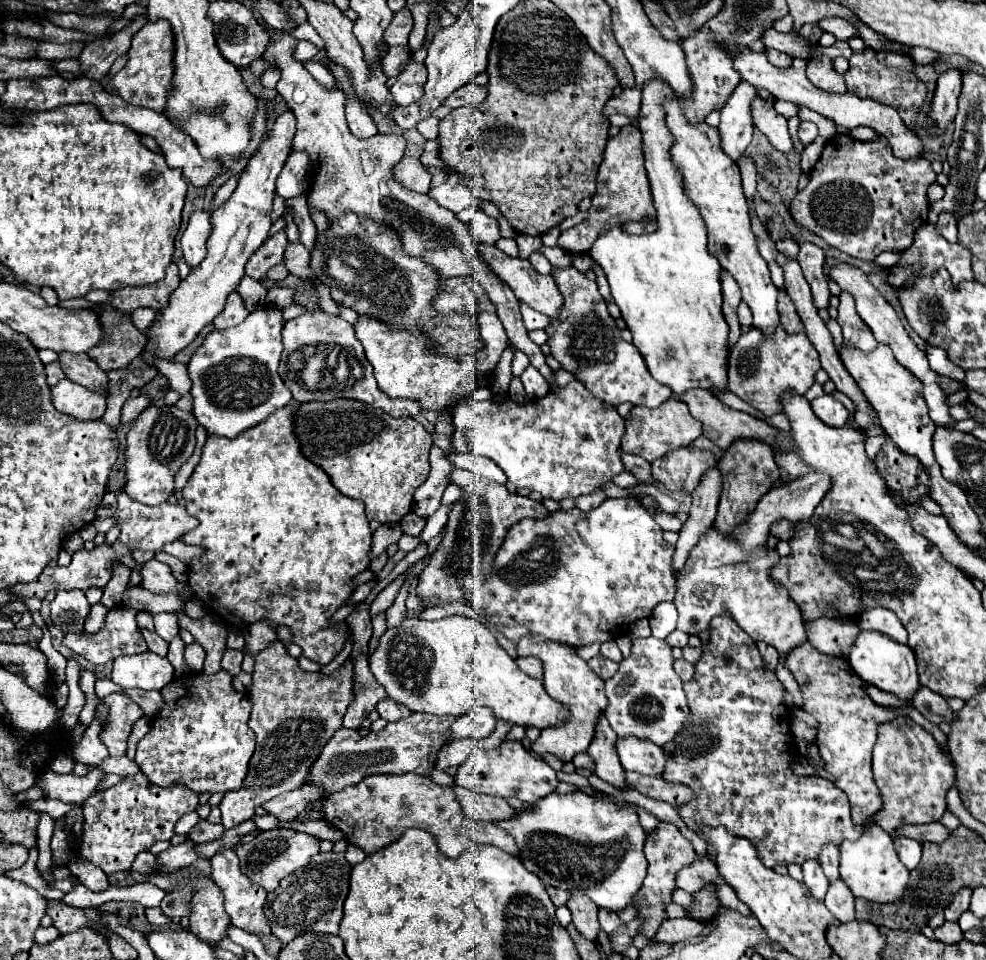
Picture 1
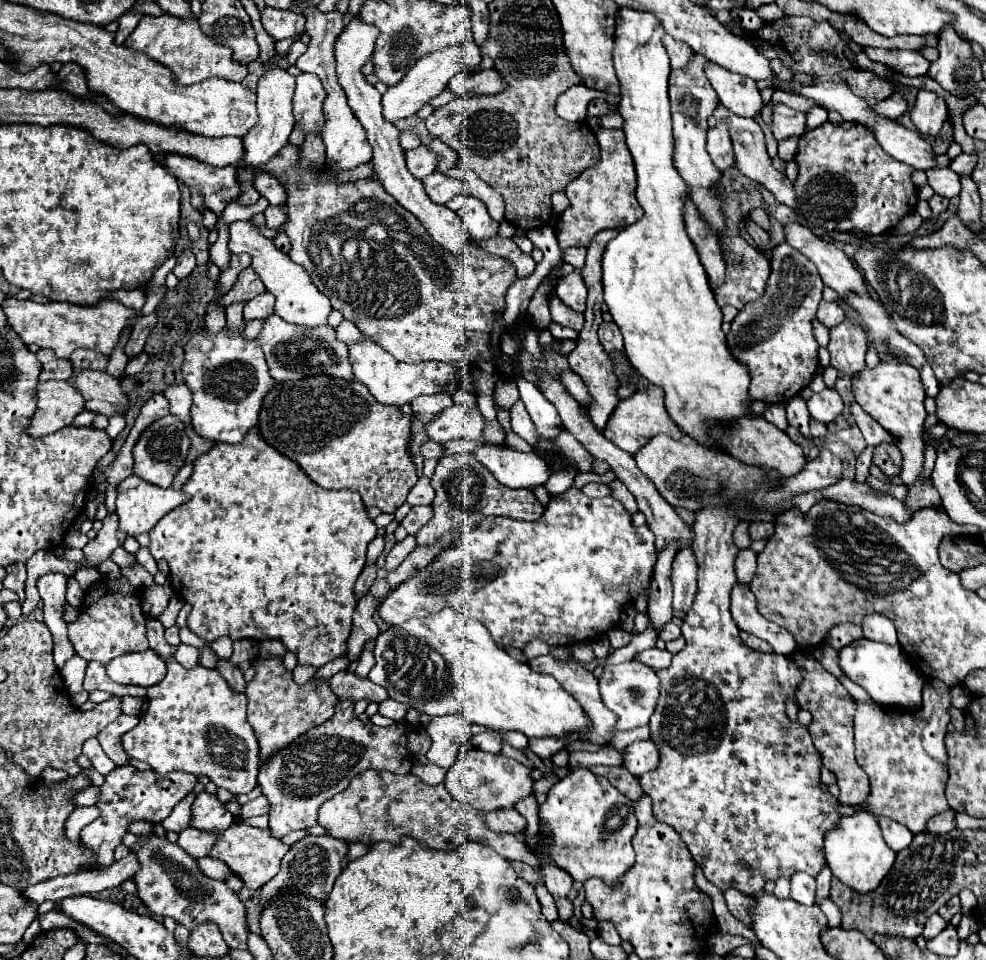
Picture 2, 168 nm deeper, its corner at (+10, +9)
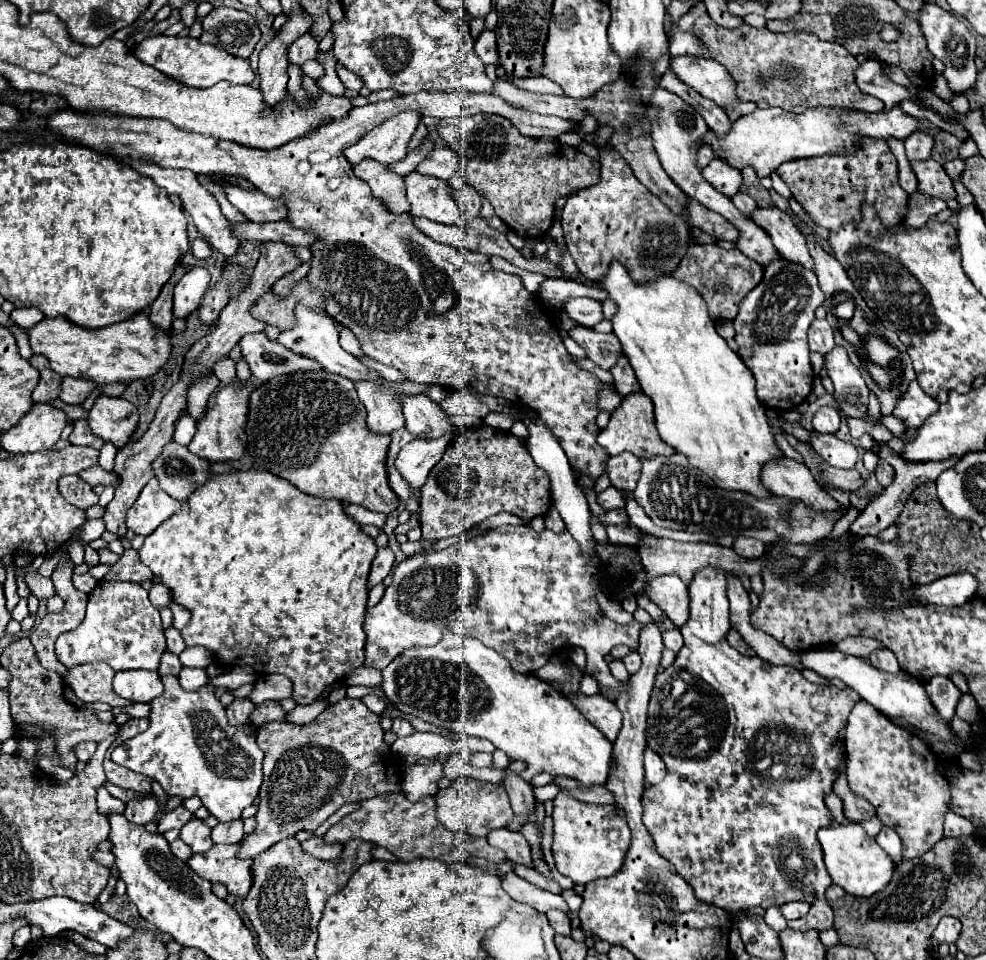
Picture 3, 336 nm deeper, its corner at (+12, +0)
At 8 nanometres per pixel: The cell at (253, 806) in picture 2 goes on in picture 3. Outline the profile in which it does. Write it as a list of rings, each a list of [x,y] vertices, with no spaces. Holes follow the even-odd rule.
[[[242,820],[234,822],[220,822],[216,828],[212,828],[212,840],[214,844],[236,844],[244,838],[244,828]]]

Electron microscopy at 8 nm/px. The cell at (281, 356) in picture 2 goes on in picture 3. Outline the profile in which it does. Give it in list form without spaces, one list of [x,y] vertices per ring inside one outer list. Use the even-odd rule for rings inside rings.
[[[264,332],[242,336],[238,342],[242,358],[248,362],[250,372],[258,380],[270,380],[274,376],[290,374],[296,370],[320,370],[314,360],[298,356],[278,342],[270,342]]]

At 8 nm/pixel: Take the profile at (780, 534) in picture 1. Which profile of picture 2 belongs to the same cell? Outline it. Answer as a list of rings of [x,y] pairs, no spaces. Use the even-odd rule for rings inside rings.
[[[756,521],[750,525],[750,537],[756,539],[768,539],[774,533],[774,523],[772,521]]]

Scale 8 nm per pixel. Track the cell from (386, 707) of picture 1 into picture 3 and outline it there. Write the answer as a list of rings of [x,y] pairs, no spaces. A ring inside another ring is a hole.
[[[394,718],[392,732],[398,734],[398,736],[410,736],[410,734],[414,734],[416,730],[412,728],[412,724],[410,724],[406,718]]]

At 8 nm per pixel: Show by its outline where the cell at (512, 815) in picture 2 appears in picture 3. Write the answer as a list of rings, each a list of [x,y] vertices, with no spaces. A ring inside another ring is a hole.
[[[506,828],[492,830],[488,834],[488,844],[502,850],[508,860],[532,868],[532,854],[530,854],[528,842],[524,840],[524,836],[520,832],[510,832]]]

